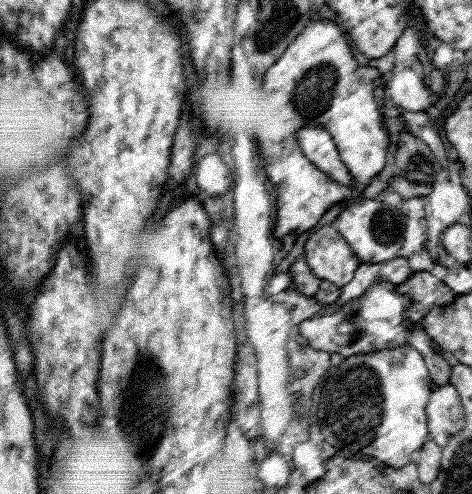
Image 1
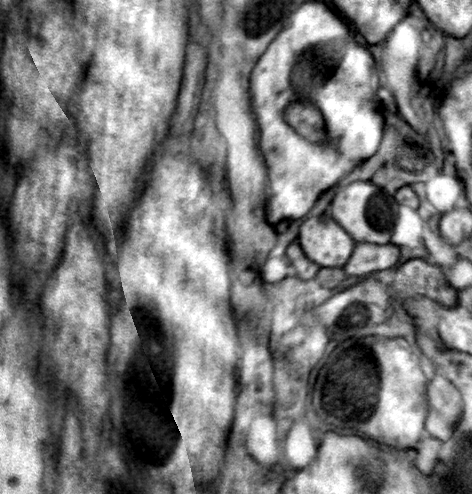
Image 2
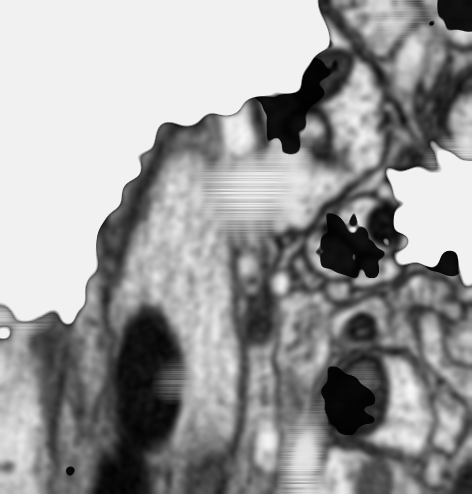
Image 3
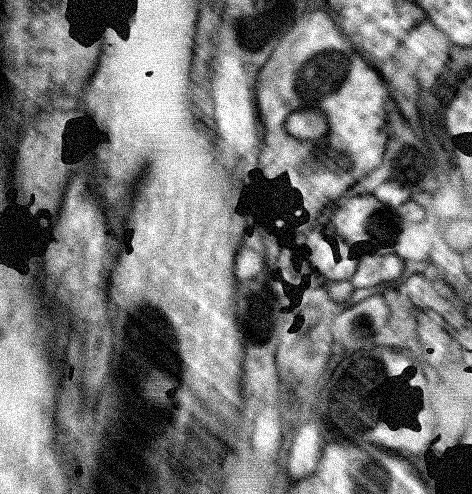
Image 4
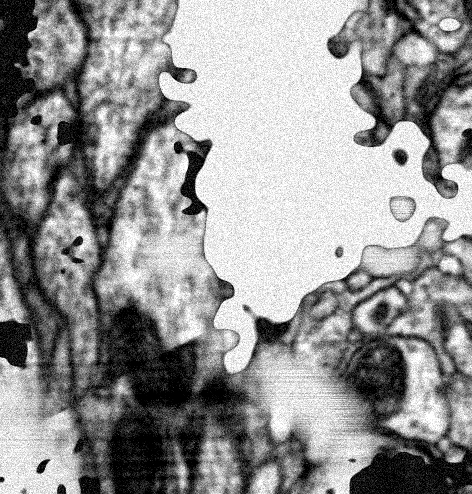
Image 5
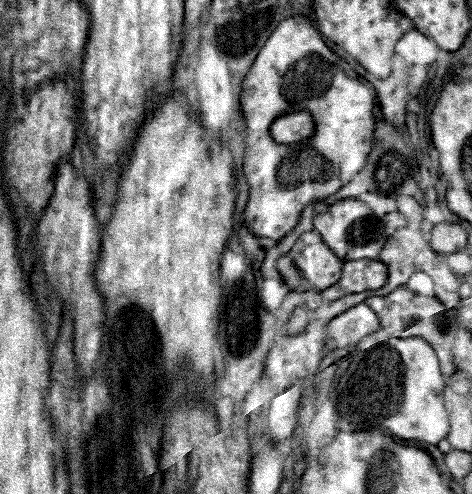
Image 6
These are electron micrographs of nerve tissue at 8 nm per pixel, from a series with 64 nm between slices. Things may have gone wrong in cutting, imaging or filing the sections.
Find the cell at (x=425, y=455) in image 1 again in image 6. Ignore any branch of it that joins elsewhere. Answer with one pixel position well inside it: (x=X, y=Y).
(x=460, y=464)

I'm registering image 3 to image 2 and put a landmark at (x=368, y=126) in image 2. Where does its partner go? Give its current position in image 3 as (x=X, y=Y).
(x=373, y=139)

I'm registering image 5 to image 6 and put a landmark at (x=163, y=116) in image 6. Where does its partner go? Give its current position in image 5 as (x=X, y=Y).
(x=163, y=118)

